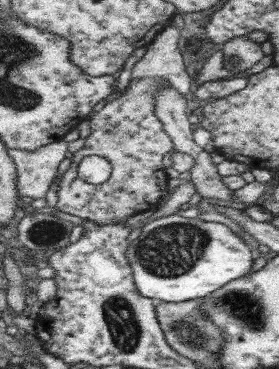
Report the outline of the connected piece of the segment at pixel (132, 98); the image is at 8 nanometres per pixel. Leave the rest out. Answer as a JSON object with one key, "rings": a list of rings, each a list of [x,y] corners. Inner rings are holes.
{"rings":[[[154,77],[154,78],[140,78],[138,79],[138,81],[133,81],[133,83],[130,83],[130,86],[127,88],[127,93],[125,93],[125,95],[120,96],[119,99],[114,100],[111,103],[107,104],[106,107],[100,113],[98,113],[98,115],[95,115],[95,117],[93,118],[93,127],[94,127],[93,135],[87,139],[87,144],[85,145],[85,148],[78,151],[77,154],[71,157],[73,163],[71,164],[70,168],[68,168],[68,170],[66,170],[66,172],[63,173],[61,177],[62,180],[60,182],[60,187],[58,192],[59,210],[67,214],[78,216],[80,218],[96,221],[100,224],[105,223],[106,225],[123,225],[126,224],[126,221],[128,219],[130,219],[130,216],[134,216],[138,213],[142,213],[143,211],[148,211],[149,209],[157,209],[157,206],[160,203],[160,199],[162,199],[162,197],[164,197],[164,195],[167,193],[168,183],[170,183],[170,178],[168,177],[168,171],[166,171],[166,163],[164,163],[164,161],[166,161],[166,155],[168,155],[168,153],[170,153],[175,149],[175,142],[172,140],[171,135],[167,132],[165,123],[159,118],[159,115],[156,114],[157,94],[163,89],[163,84],[165,83],[165,81],[170,81],[170,80],[165,79],[164,77]],[[90,155],[99,155],[110,159],[110,161],[112,161],[112,163],[115,164],[114,177],[110,178],[106,183],[98,184],[98,185],[94,185],[84,181],[82,177],[79,176],[79,169],[82,161],[84,161],[86,157],[90,157]]]}

